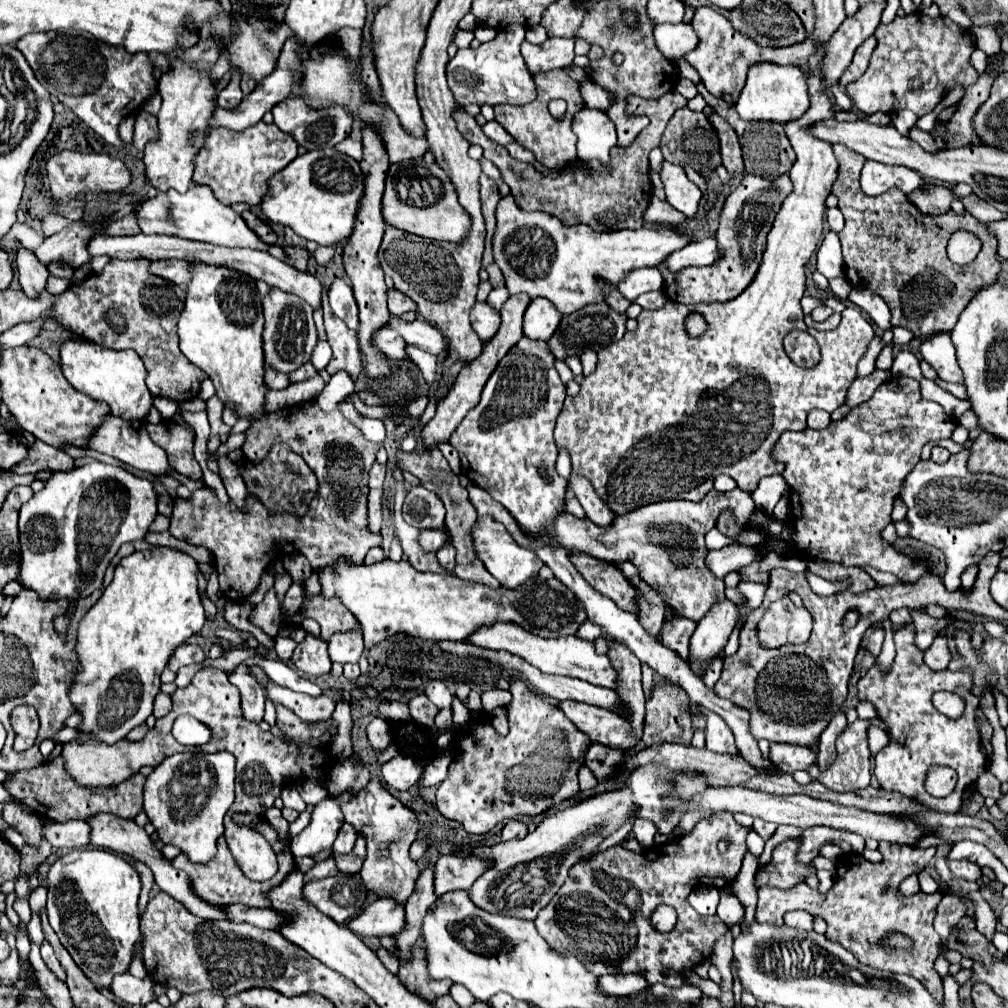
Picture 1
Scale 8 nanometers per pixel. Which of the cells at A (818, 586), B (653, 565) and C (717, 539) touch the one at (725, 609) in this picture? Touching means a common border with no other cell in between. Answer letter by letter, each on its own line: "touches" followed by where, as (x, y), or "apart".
A: apart
B: touches (710, 610)
C: apart

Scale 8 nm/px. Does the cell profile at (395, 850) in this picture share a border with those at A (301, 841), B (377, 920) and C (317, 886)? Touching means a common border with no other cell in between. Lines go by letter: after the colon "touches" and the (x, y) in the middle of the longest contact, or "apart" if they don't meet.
A: touches (342, 813)
B: touches (392, 901)
C: touches (363, 885)

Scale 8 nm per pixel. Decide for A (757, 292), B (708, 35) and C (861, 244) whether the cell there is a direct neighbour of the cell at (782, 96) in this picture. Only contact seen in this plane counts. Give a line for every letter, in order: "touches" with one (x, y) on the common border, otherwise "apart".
A: touches (807, 108)
B: touches (769, 63)
C: apart

